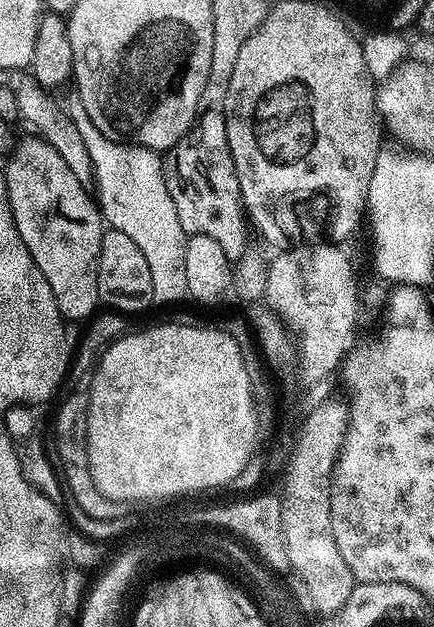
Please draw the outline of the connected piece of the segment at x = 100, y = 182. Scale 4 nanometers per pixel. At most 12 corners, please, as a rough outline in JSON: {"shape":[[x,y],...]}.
{"shape":[[70,115],[94,199],[150,265],[154,301],[188,296],[188,233],[161,157]]}

